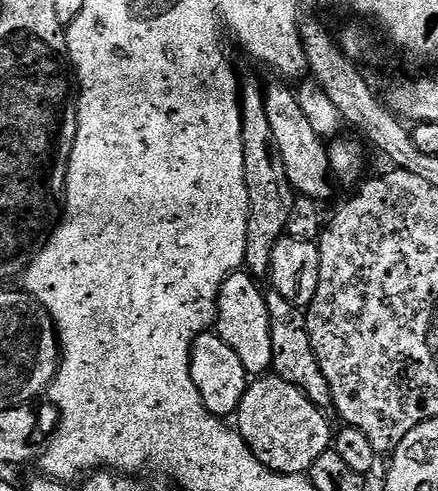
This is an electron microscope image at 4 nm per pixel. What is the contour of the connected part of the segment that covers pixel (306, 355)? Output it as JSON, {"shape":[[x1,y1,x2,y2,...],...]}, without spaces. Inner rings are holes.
{"shape":[[269,290,266,298,270,313,270,341,274,345,272,371,290,381,290,385,298,385,298,389,302,389,302,393,306,393,306,397,310,397,314,405,321,409,331,408,333,404,330,385,326,381,326,373,322,373,322,365,318,365,318,357,314,357,305,312,290,305,290,301,286,301,286,297,276,291]]}

